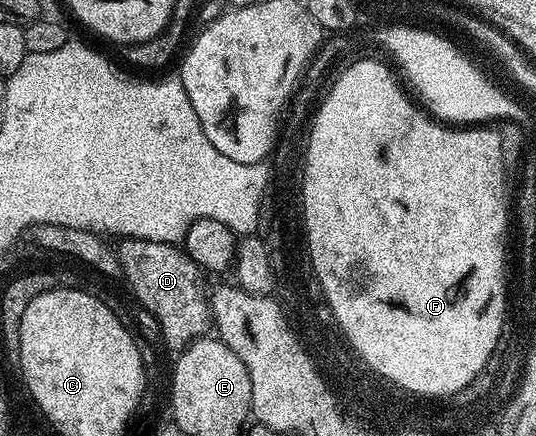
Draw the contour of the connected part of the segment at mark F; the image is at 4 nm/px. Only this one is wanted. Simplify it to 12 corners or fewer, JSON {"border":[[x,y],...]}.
{"border":[[381,67],[312,116],[344,342],[453,391],[501,327],[501,151]]}

